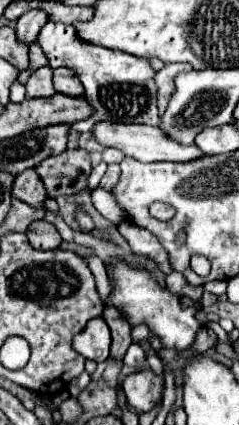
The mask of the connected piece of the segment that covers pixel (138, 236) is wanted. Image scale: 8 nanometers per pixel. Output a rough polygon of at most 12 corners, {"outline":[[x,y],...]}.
{"outline":[[119,223],[133,253],[155,259],[167,275],[173,271],[169,253],[147,229]]}

